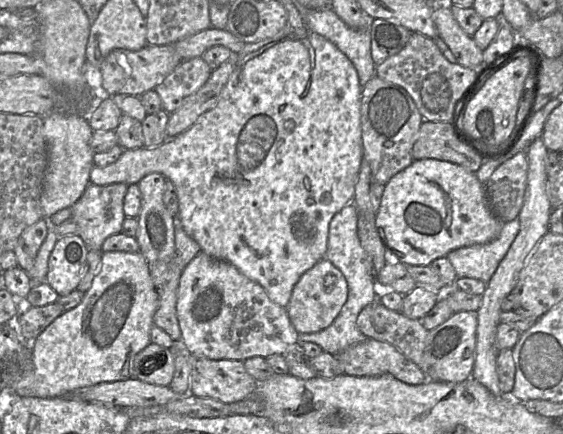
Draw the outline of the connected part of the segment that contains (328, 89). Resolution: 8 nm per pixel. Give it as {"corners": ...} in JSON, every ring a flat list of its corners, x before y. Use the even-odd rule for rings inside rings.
{"corners":[[289,28,283,33,258,42,245,44,240,53,235,55,235,69,223,88,215,107,204,113,186,131,167,139,157,147,124,150,119,159,105,167,94,166,90,173,90,183,105,186,114,183,126,185,138,184,150,173,160,173,175,185,178,194,179,212,177,222,188,236,200,246,201,252,227,261,235,266,250,280,264,288,269,299,286,308,292,290,300,277,316,263,326,258,329,224,333,216,354,199,355,186,363,159,361,129,361,95,362,86,357,70,348,57,331,41,312,31,307,34,295,34]]}

